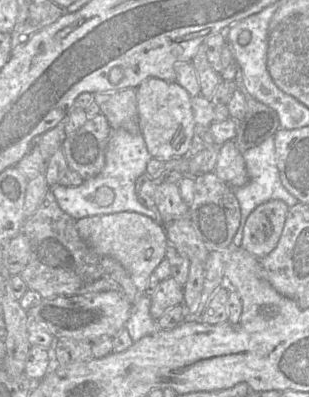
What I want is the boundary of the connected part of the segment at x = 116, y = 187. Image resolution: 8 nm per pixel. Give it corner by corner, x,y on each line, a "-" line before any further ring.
125,129
111,130
103,170
97,176
85,180
80,186
54,185
51,186
51,192
60,208
76,220
97,215
137,212
161,221
159,211
145,206
136,193
136,180
146,173
147,164
151,159
140,131
132,134

